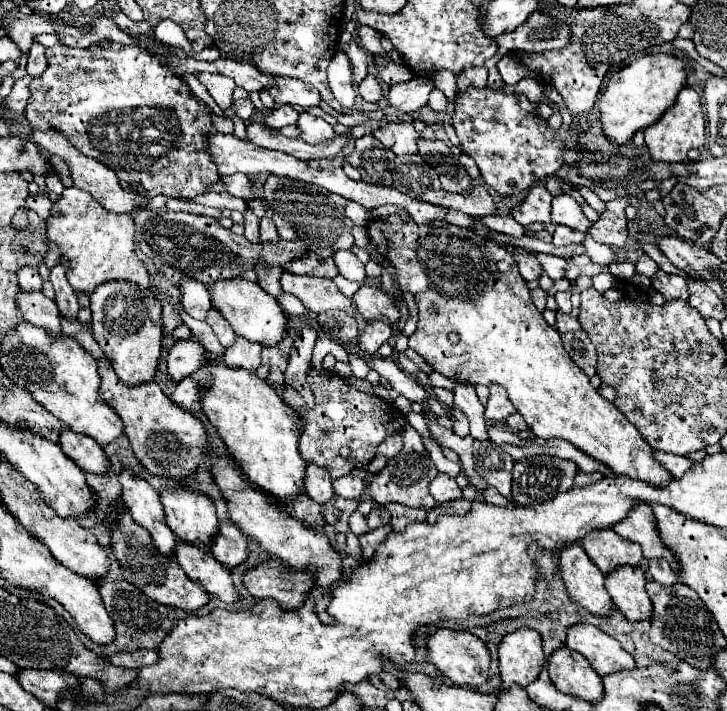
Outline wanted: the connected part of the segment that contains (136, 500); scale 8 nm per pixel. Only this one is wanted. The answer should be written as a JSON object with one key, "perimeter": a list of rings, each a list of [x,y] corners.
{"perimeter":[[[122,472],[120,484],[124,488],[124,504],[134,522],[150,532],[154,546],[162,556],[172,556],[176,548],[176,538],[174,534],[170,534],[170,528],[164,522],[164,510],[158,492],[142,478],[134,478],[132,472]]]}

